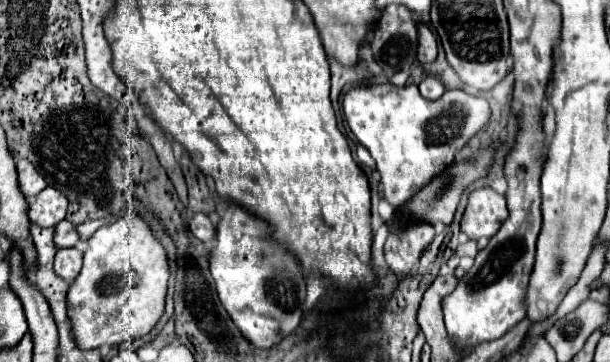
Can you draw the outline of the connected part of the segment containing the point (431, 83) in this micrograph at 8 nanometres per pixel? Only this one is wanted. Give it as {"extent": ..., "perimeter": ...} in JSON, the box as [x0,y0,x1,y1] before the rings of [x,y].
{"extent":[420,76,446,100],"perimeter":[[[428,76],[428,78],[424,78],[420,82],[420,92],[428,100],[438,100],[446,92],[446,88],[444,88],[444,84],[436,76]]]}

